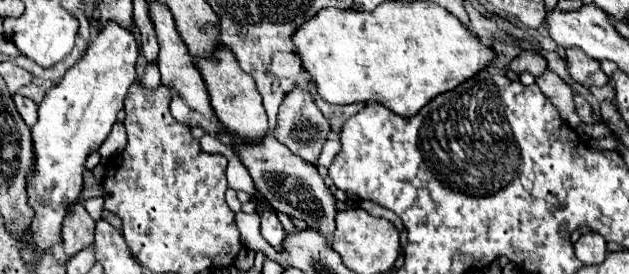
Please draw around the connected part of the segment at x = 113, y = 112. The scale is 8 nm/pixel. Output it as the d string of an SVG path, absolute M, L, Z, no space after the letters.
M111 20L95 36L81 60L67 70L57 86L47 90L39 104L39 122L31 128L37 162L27 186L29 202L35 208L35 220L31 224L35 252L49 252L61 242L61 222L69 204L77 202L83 190L83 162L109 136L129 86L137 82L137 58L137 38Z

